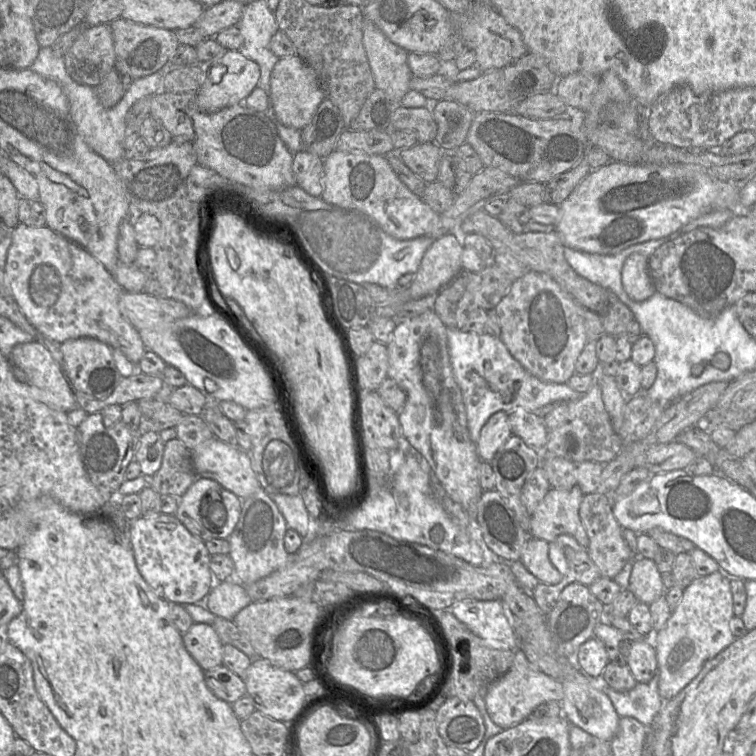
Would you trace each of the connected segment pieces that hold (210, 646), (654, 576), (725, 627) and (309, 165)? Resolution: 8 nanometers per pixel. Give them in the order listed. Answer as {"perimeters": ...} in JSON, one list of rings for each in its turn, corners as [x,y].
{"perimeters":[[[[193,623],[182,639],[186,650],[203,671],[222,664],[223,644],[211,625]]],[[[638,557],[633,561],[628,589],[647,605],[665,595],[662,574],[653,559]]],[[[722,571],[698,576],[684,589],[680,603],[672,610],[664,628],[653,632],[659,675],[658,688],[664,701],[678,695],[700,673],[707,661],[735,640],[730,629],[733,617],[730,577]]],[[[304,149],[293,154],[292,169],[296,185],[315,197],[321,197],[323,192],[323,162],[323,158]]]]}

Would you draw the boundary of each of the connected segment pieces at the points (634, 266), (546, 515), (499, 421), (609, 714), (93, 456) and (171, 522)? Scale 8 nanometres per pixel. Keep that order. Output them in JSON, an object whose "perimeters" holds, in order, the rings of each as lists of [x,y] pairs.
{"perimeters":[[[[633,253],[625,260],[621,281],[628,297],[636,302],[650,298],[656,291],[649,273],[648,257]]],[[[579,487],[569,489],[550,488],[531,514],[529,536],[543,539],[549,543],[557,536],[567,534],[586,549],[589,545],[589,539],[579,516],[583,496]]],[[[498,411],[491,415],[480,431],[477,452],[482,461],[490,462],[497,450],[512,435],[508,414]]],[[[578,670],[575,679],[562,682],[564,697],[562,714],[572,725],[604,741],[611,741],[618,732],[620,716],[608,695],[593,687],[590,678]]],[[[100,412],[88,414],[86,419],[77,427],[77,438],[81,459],[91,482],[98,487],[111,490],[112,493],[118,491],[126,480],[126,469],[134,460],[141,435],[139,431],[132,432],[122,420],[111,427],[106,427]]],[[[157,513],[152,515],[142,515],[135,520],[129,521],[129,540],[133,550],[133,555],[135,558],[136,566],[144,578],[144,580],[159,594],[160,597],[167,600],[171,603],[177,603],[180,605],[187,605],[187,604],[195,604],[195,603],[204,603],[205,598],[207,597],[208,593],[210,592],[211,588],[213,587],[215,582],[222,582],[222,581],[215,581],[213,573],[210,570],[210,557],[211,554],[209,553],[208,549],[205,546],[205,541],[197,538],[193,534],[189,532],[189,530],[176,518],[175,514],[165,514],[165,513]]]]}

